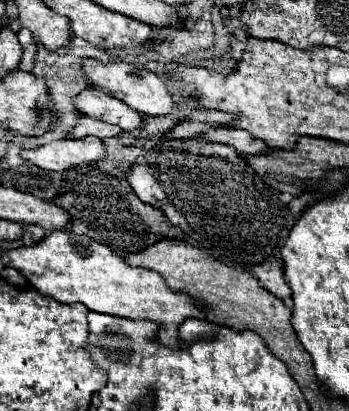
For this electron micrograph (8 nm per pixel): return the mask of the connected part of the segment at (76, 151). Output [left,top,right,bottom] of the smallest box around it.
[23,137,105,171]

